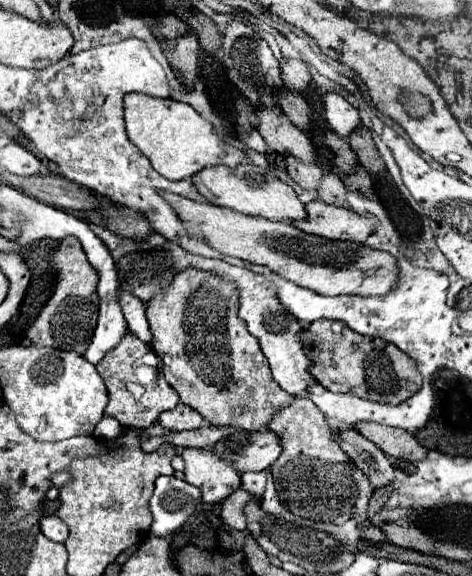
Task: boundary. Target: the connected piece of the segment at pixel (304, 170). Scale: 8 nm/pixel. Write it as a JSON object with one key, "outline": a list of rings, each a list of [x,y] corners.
{"outline":[[[286,156],[286,170],[290,178],[300,184],[304,190],[318,190],[322,180],[322,170],[316,164],[296,162],[294,156]]]}

